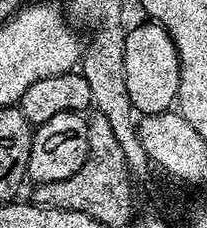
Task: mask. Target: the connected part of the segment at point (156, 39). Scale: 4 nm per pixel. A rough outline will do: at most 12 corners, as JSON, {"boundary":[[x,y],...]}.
{"boundary":[[159,23],[127,30],[128,97],[142,115],[175,106],[180,65]]}

